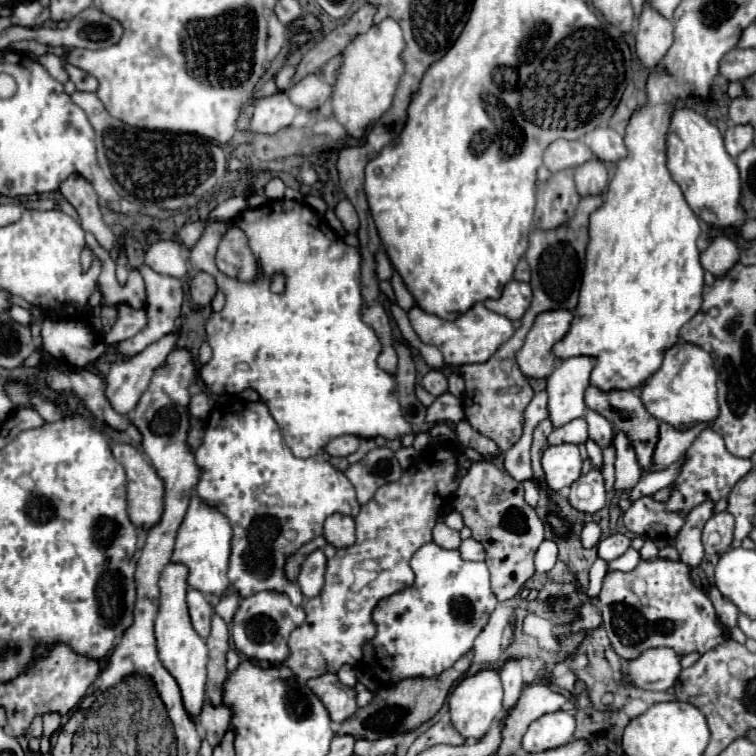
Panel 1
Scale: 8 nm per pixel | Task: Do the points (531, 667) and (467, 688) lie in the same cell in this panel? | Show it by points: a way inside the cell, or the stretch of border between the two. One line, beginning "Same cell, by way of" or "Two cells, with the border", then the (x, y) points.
Two cells, with the border (498, 667), (500, 669), (499, 674), (502, 682), (502, 687), (504, 690), (504, 696), (502, 701), (504, 714)

